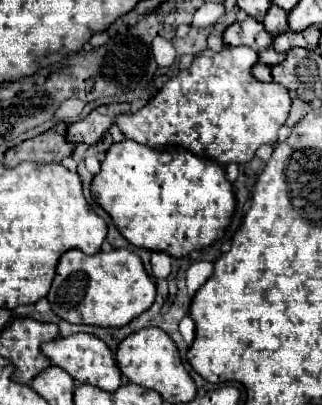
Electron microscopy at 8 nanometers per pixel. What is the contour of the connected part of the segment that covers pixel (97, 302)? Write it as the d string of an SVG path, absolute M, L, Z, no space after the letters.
M80 249L66 251L56 267L56 277L52 281L48 301L52 305L52 311L70 323L90 323L90 325L104 325L104 327L122 327L130 323L134 317L144 313L144 309L150 309L152 301L156 297L156 285L152 277L146 273L142 259L128 251L128 249L112 249L108 253L98 251L96 255L86 255Z

